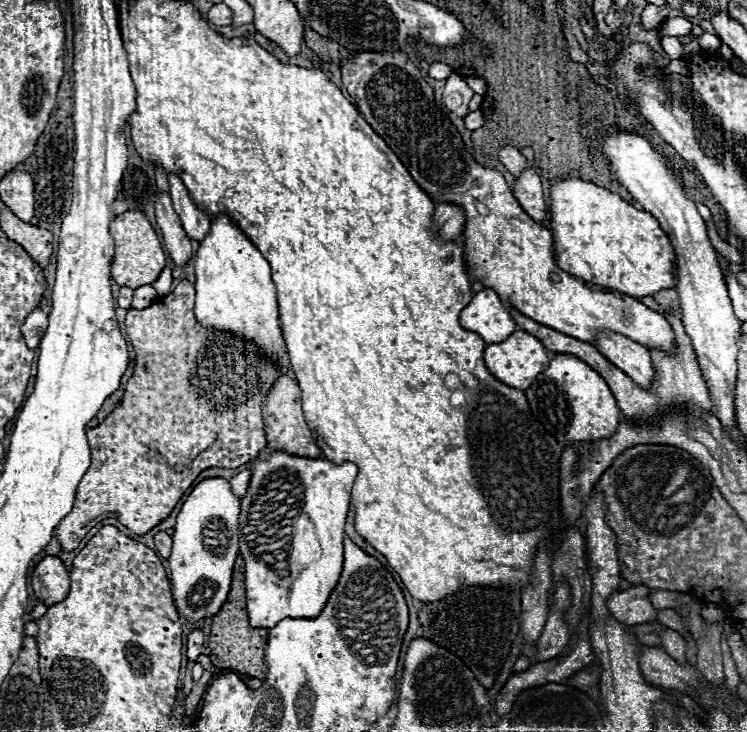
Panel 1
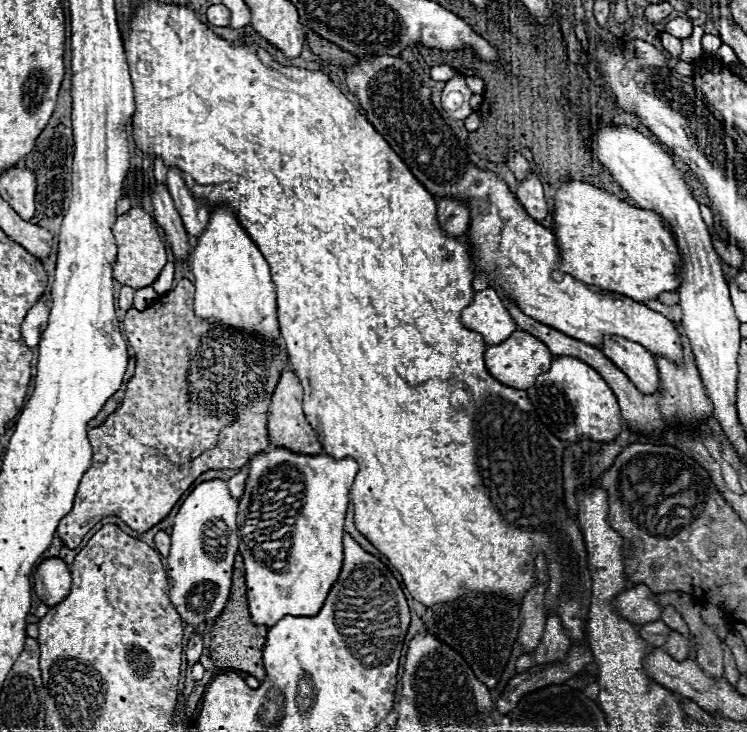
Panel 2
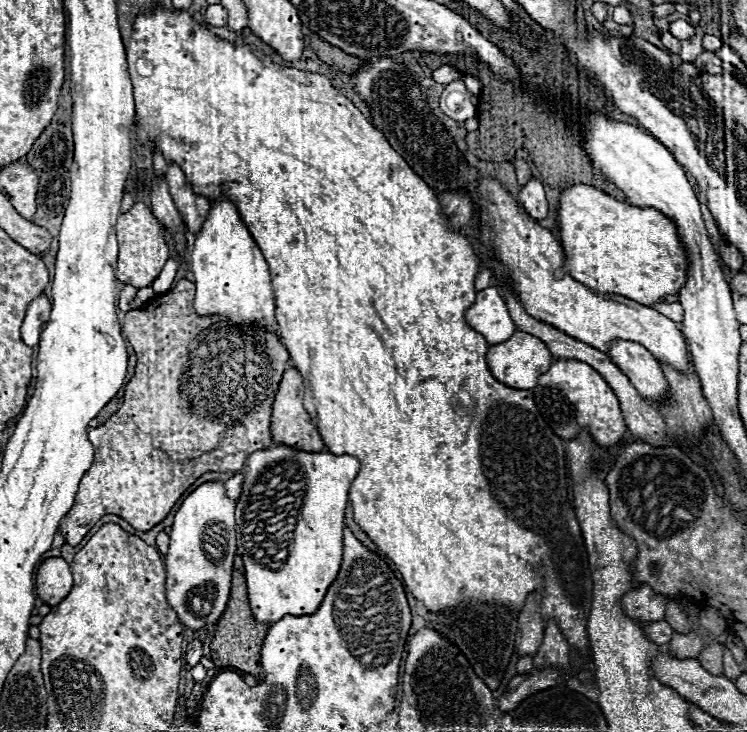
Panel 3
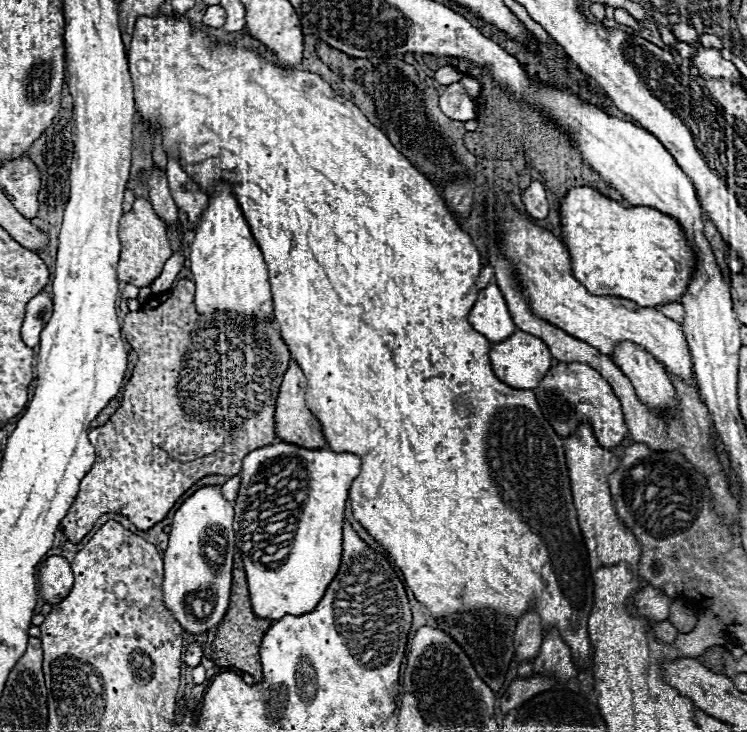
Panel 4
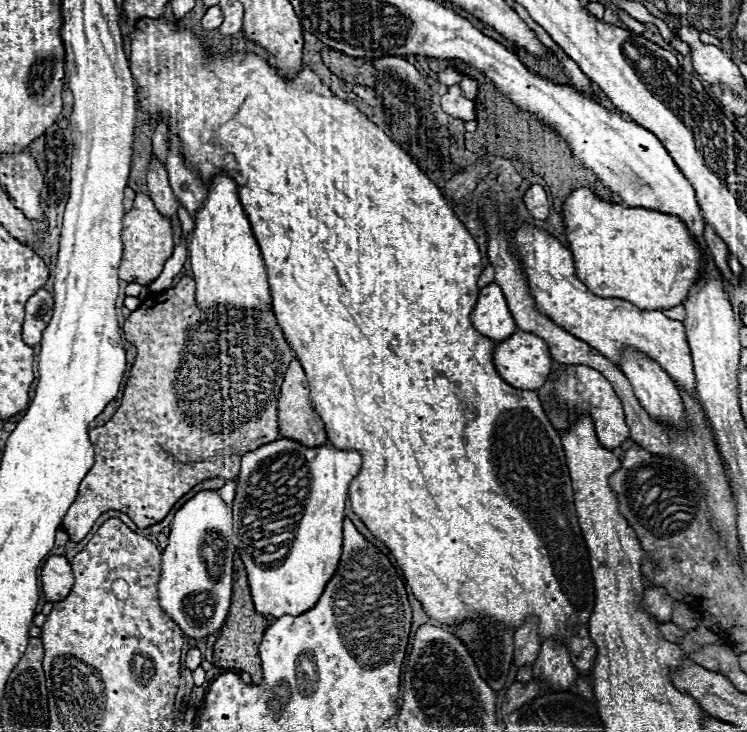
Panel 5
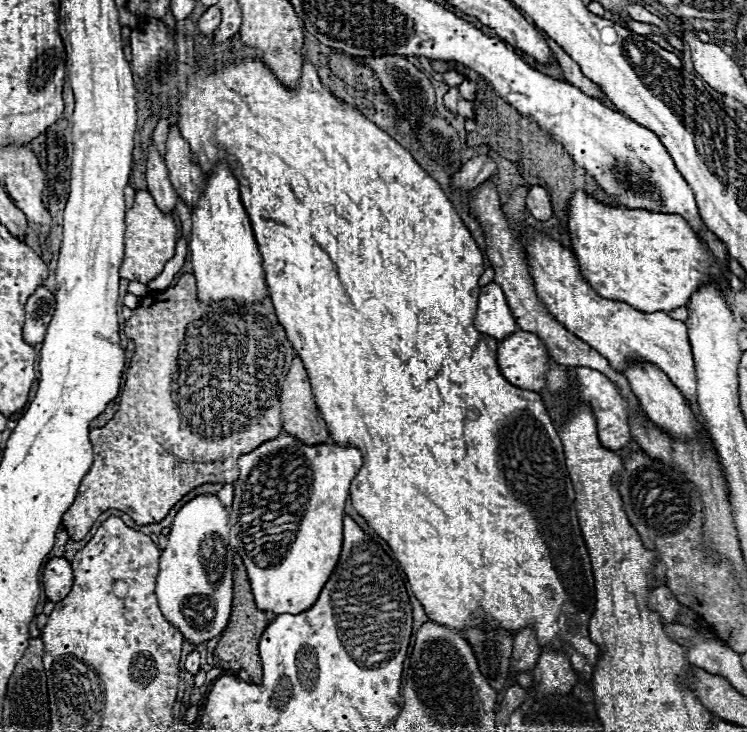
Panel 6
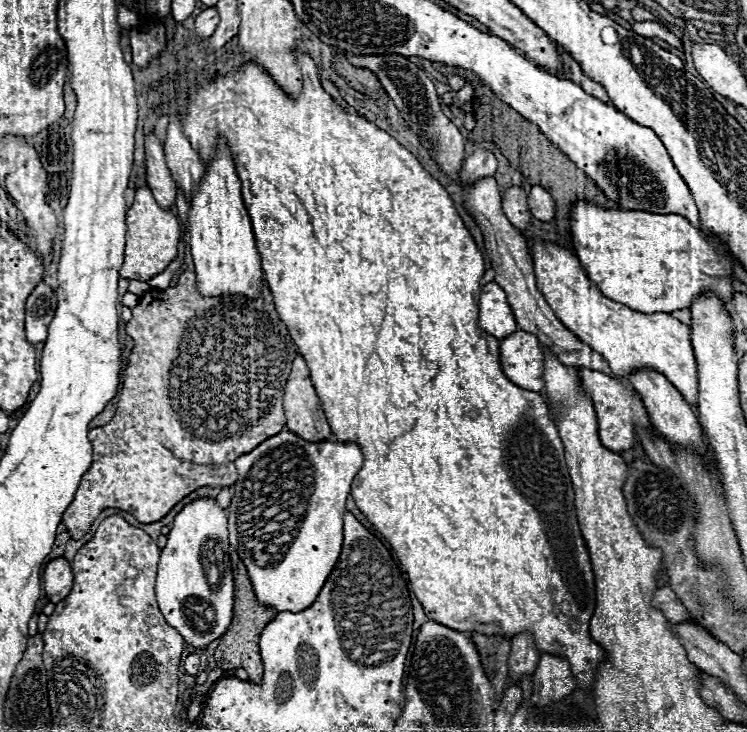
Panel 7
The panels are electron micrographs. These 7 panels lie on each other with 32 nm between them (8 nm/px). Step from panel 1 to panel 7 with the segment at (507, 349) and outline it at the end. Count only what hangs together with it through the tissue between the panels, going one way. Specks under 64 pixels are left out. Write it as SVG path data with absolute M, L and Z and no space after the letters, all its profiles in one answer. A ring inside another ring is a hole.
M516 330L500 342L500 366L506 378L532 392L544 388L544 346L534 334Z

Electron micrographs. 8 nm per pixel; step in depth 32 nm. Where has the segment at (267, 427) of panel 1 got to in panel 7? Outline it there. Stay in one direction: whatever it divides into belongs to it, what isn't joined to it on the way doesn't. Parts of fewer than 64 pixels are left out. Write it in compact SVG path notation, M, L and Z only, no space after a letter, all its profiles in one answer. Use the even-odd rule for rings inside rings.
M296 356L288 382L284 386L284 416L286 430L308 442L330 440L332 432L326 422L326 416L320 408L320 400L312 386L306 362L302 356Z

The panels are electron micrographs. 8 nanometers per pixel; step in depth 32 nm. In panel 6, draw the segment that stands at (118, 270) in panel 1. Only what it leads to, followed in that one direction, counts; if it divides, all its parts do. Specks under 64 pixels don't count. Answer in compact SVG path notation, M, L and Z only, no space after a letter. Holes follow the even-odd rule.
M136 192L134 206L126 212L124 224L126 224L126 232L124 232L126 248L124 248L124 260L120 266L120 278L130 280L130 282L134 280L134 282L148 284L164 270L164 264L174 256L176 224L172 216L162 214L156 208L154 198L148 192Z

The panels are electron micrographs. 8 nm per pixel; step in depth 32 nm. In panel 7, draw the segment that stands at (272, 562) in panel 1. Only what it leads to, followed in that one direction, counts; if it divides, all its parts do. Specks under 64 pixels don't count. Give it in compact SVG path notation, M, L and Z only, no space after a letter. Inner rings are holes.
M282 430L278 436L268 438L266 442L262 442L256 450L242 454L236 460L236 468L238 468L238 480L232 486L232 504L230 504L230 514L228 514L228 532L230 532L230 544L236 548L236 552L240 554L240 558L244 560L254 592L256 592L256 600L264 606L276 608L276 612L284 612L284 610L292 610L292 612L300 612L306 610L308 606L312 606L312 602L316 600L316 594L320 594L320 586L324 586L328 574L334 570L338 556L340 556L340 548L342 548L342 516L344 516L344 504L346 498L350 494L350 484L354 480L354 476L358 474L358 470L362 468L362 452L358 448L358 444L354 442L306 442L302 438L298 438L296 434Z

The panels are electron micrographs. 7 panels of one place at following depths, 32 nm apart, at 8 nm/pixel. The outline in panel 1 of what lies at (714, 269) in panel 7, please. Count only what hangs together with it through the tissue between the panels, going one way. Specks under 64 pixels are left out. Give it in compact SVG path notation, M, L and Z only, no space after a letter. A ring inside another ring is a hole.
M580 178L552 184L550 230L554 262L576 278L624 292L632 298L654 296L658 290L674 288L678 282L674 276L676 254L658 220L602 186Z

